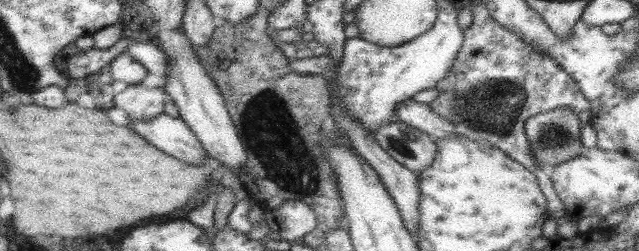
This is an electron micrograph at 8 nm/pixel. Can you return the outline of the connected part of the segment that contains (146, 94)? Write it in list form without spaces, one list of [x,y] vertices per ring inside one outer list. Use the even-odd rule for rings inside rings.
[[[142,84],[127,85],[121,93],[112,97],[113,106],[123,109],[127,116],[135,120],[149,120],[163,111],[167,99],[162,87],[148,89]]]

